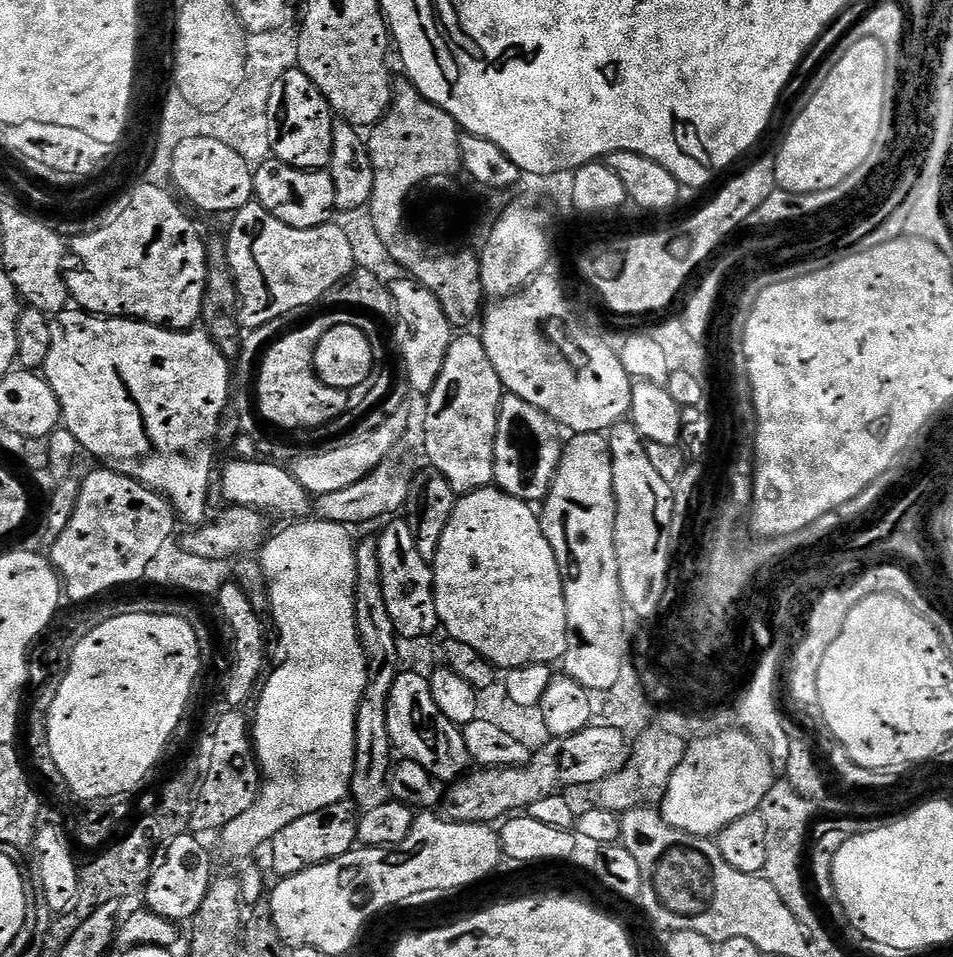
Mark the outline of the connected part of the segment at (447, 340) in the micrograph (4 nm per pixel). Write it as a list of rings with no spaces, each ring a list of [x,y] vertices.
[[[411,278],[394,281],[390,285],[395,319],[400,320],[396,328],[396,344],[400,347],[400,360],[404,363],[404,372],[408,375],[408,384],[414,391],[426,394],[438,382],[442,362],[454,339],[454,329],[440,305],[440,299]]]

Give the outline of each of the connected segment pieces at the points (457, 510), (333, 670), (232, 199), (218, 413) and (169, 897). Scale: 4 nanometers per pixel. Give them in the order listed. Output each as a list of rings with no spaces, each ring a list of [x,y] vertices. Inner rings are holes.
[[[495,486],[479,488],[473,492],[463,493],[457,499],[454,510],[450,514],[450,522],[446,522],[446,530],[442,530],[442,538],[438,542],[436,556],[430,561],[432,566],[432,585],[436,595],[436,609],[440,619],[440,628],[448,631],[447,635],[458,642],[466,642],[473,650],[478,650],[482,658],[491,662],[497,670],[503,668],[516,668],[515,670],[528,670],[533,666],[548,666],[563,661],[564,652],[568,648],[570,629],[566,618],[566,598],[564,597],[564,579],[560,573],[558,562],[554,558],[554,550],[550,542],[546,542],[546,534],[540,525],[537,509],[525,500],[514,498],[510,494],[501,492]]]
[[[304,518],[299,522],[292,522],[289,528],[284,528],[276,537],[269,539],[263,545],[258,559],[263,564],[265,578],[268,580],[269,602],[271,604],[271,619],[276,619],[276,628],[280,631],[280,648],[284,651],[284,657],[276,669],[267,673],[262,687],[258,692],[256,704],[256,720],[254,716],[254,747],[256,758],[262,773],[260,796],[239,818],[234,818],[225,826],[223,832],[219,833],[218,840],[224,847],[228,856],[248,856],[256,852],[260,847],[267,845],[272,837],[290,826],[290,822],[302,818],[302,814],[314,814],[314,810],[326,810],[326,806],[334,806],[338,802],[349,799],[349,784],[351,782],[352,768],[355,766],[355,720],[359,710],[360,699],[367,688],[368,682],[368,660],[364,656],[363,646],[360,644],[359,630],[355,620],[355,584],[356,584],[356,544],[347,527],[335,524],[329,520],[319,518]]]
[[[191,138],[182,142],[173,152],[171,183],[180,187],[179,195],[204,212],[235,214],[240,208],[253,203],[254,168],[230,146],[213,138]]]
[[[83,310],[57,312],[51,317],[47,327],[50,330],[50,342],[46,346],[49,353],[46,356],[42,375],[58,398],[63,427],[68,428],[70,434],[74,434],[74,438],[78,438],[81,449],[85,453],[89,452],[96,459],[96,462],[99,462],[103,467],[108,468],[111,472],[129,476],[132,480],[137,480],[140,484],[153,488],[159,496],[167,498],[177,517],[183,523],[184,520],[188,526],[199,526],[205,523],[210,512],[208,491],[214,483],[212,463],[218,456],[216,447],[218,424],[230,397],[230,360],[220,352],[219,346],[204,330],[199,330],[199,332],[196,332],[197,330],[177,330],[159,324],[147,324],[145,320],[94,316],[91,312]]]
[[[185,834],[168,841],[160,865],[148,872],[148,886],[142,893],[147,911],[173,922],[188,922],[198,914],[198,906],[202,906],[214,879],[212,856],[200,840],[199,835]]]

